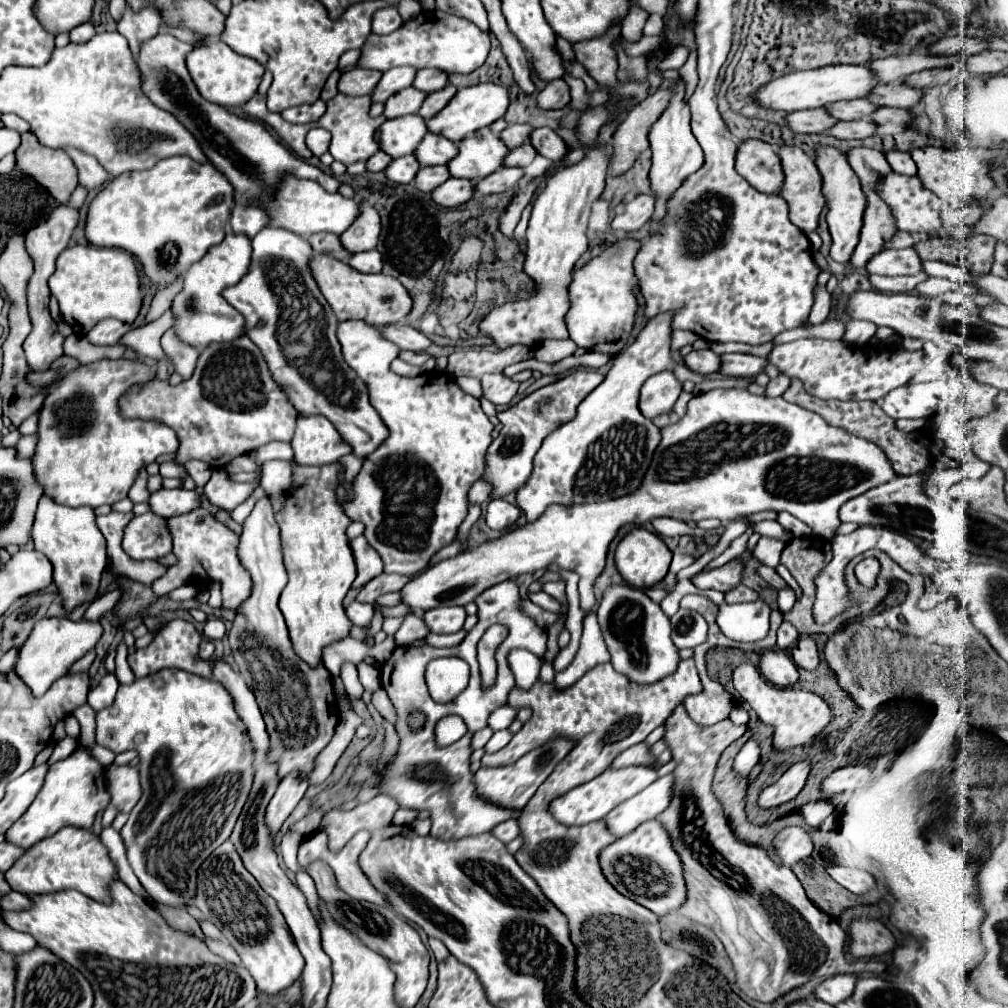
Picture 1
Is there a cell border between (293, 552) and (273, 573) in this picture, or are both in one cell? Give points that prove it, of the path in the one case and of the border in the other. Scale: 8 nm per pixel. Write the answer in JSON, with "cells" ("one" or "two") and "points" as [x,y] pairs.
{"cells":"two","points":[[275,514],[274,517],[279,527],[283,564],[288,578],[288,582],[279,598],[279,608],[288,626]]}

